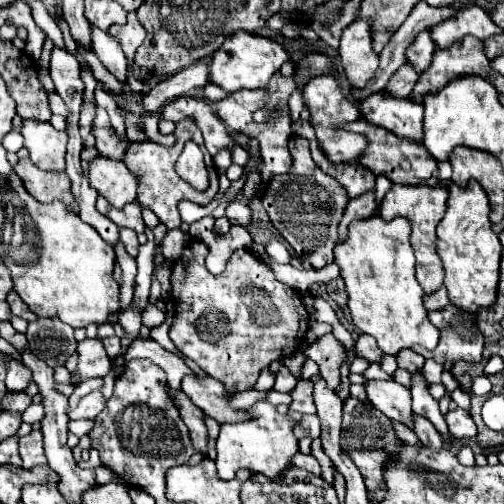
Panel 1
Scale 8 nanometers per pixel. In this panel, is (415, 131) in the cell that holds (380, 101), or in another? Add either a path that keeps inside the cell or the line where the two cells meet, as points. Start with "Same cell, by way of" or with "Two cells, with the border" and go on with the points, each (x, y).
Same cell, by way of (395, 120), (405, 131)

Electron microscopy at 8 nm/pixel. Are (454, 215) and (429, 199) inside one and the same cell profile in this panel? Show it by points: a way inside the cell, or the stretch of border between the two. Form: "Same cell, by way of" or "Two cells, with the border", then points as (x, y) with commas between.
Two cells, with the border (444, 285), (445, 269), (437, 250), (436, 229), (446, 210), (446, 203), (449, 197), (448, 189)

